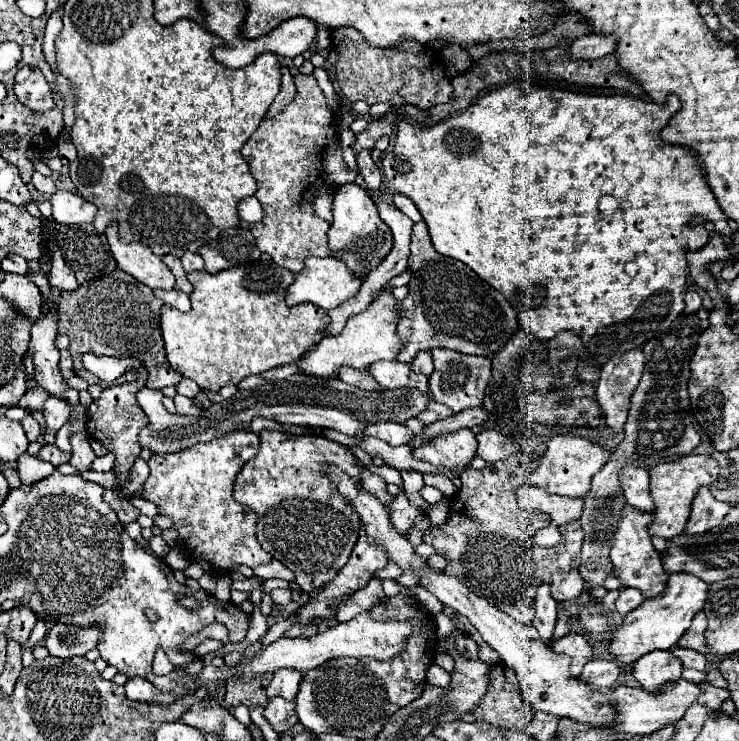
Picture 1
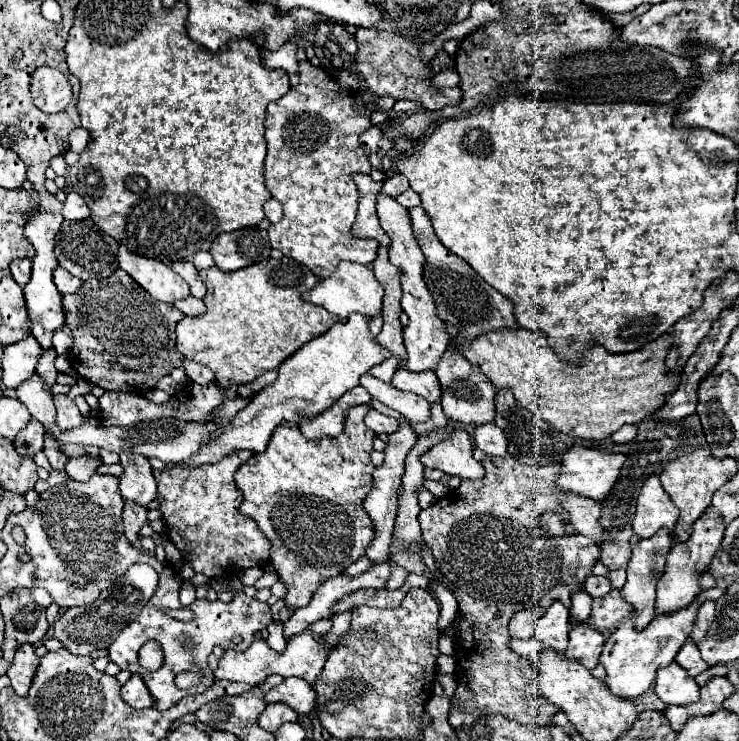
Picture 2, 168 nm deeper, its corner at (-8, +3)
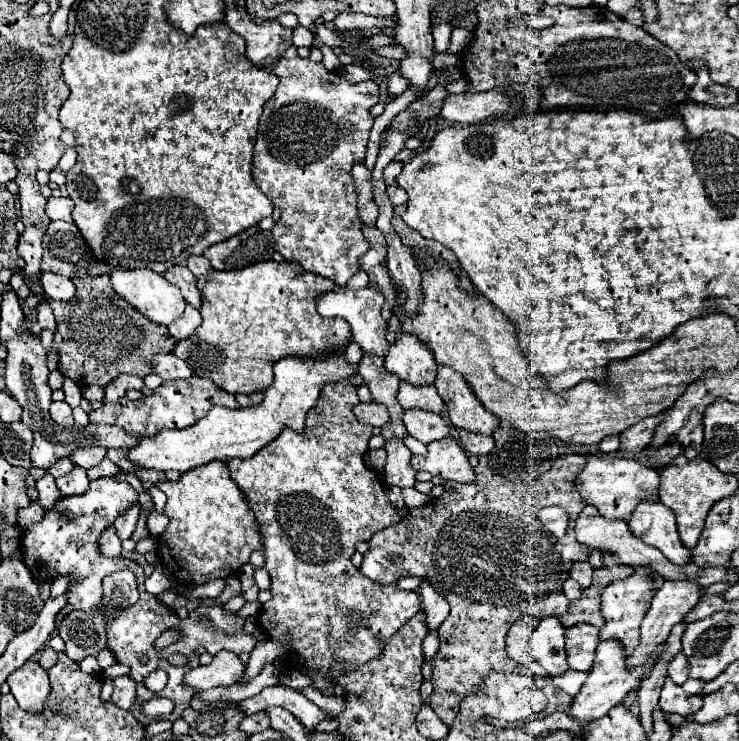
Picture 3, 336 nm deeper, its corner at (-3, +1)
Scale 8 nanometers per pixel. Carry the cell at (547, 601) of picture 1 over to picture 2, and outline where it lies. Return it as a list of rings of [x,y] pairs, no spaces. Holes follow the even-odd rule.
[[[553,602],[545,616],[537,620],[537,630],[535,630],[535,640],[543,644],[543,648],[551,648],[559,654],[565,654],[567,650],[567,640],[569,640],[569,610],[561,602]]]

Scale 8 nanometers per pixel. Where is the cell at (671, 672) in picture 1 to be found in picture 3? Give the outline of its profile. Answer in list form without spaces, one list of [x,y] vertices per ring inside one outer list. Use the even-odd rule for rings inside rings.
[[[666,678],[664,686],[662,686],[662,694],[660,694],[660,708],[670,714],[688,716],[702,708],[702,696],[686,694],[682,686],[678,686],[670,678]]]

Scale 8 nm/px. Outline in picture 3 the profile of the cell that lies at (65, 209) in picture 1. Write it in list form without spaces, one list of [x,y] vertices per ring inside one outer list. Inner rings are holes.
[[[60,196],[48,198],[48,206],[46,206],[46,214],[50,220],[64,220],[64,222],[72,222],[72,210],[74,210],[74,202],[68,196]]]

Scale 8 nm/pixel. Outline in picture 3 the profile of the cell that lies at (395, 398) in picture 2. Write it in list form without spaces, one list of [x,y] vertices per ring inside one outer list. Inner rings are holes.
[[[406,410],[404,426],[410,436],[418,438],[424,444],[432,440],[440,440],[450,432],[446,420],[440,414],[430,414],[428,410]]]

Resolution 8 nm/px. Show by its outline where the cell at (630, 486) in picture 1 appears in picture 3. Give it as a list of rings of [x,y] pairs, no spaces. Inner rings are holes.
[[[642,500],[628,520],[630,532],[644,544],[658,548],[670,562],[686,564],[692,552],[680,542],[674,512],[662,502]]]

